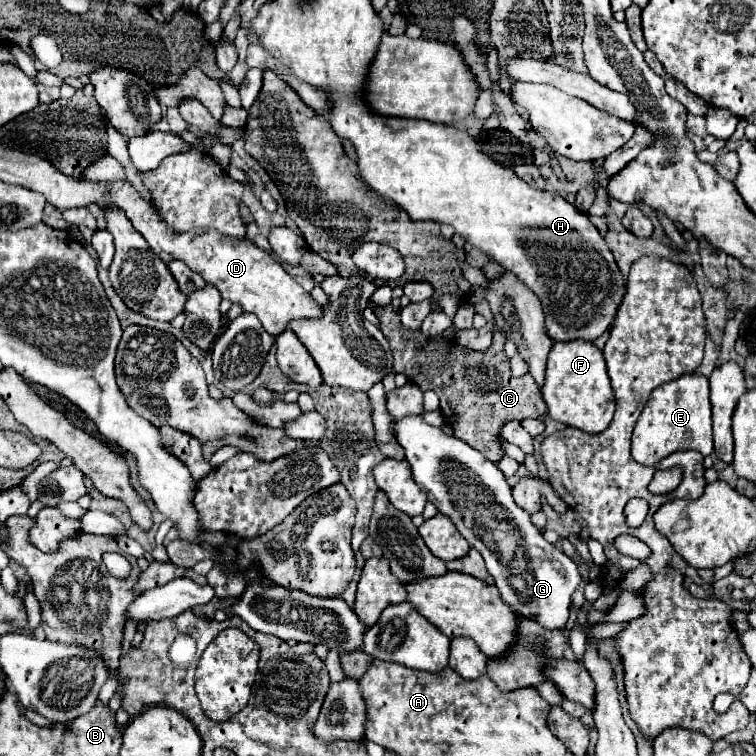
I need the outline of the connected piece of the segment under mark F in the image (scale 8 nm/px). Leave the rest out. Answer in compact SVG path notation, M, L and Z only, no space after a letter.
M586 340L554 342L548 356L546 380L540 392L542 400L548 406L548 416L554 418L556 422L592 434L606 430L608 424L612 422L616 408L614 390L610 386L604 356L592 342Z

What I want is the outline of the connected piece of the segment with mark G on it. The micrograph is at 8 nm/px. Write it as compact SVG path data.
M422 416L394 420L394 436L404 448L414 482L454 522L468 544L482 554L502 602L512 606L520 616L536 620L546 630L564 630L570 616L572 592L582 578L572 558L546 542L532 524L530 514L516 506L512 488L500 468L470 444L456 436L446 436L438 426L430 426Z

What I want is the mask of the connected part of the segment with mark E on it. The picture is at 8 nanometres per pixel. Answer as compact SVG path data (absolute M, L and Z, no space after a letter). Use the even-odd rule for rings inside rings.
M686 374L658 386L640 414L632 434L632 458L644 466L654 466L678 450L696 450L702 456L712 454L712 416L710 416L708 378Z

